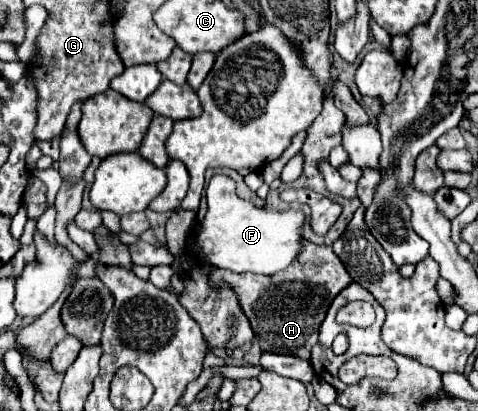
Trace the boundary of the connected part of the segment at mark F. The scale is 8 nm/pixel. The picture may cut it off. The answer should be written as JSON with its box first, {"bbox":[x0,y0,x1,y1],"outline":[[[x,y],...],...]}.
{"bbox":[195,175,303,275],"outline":[[[213,175],[205,190],[207,215],[195,247],[201,247],[207,261],[219,269],[233,273],[261,273],[273,275],[291,265],[303,247],[303,211],[267,211],[237,197],[235,181],[225,175]]]}

